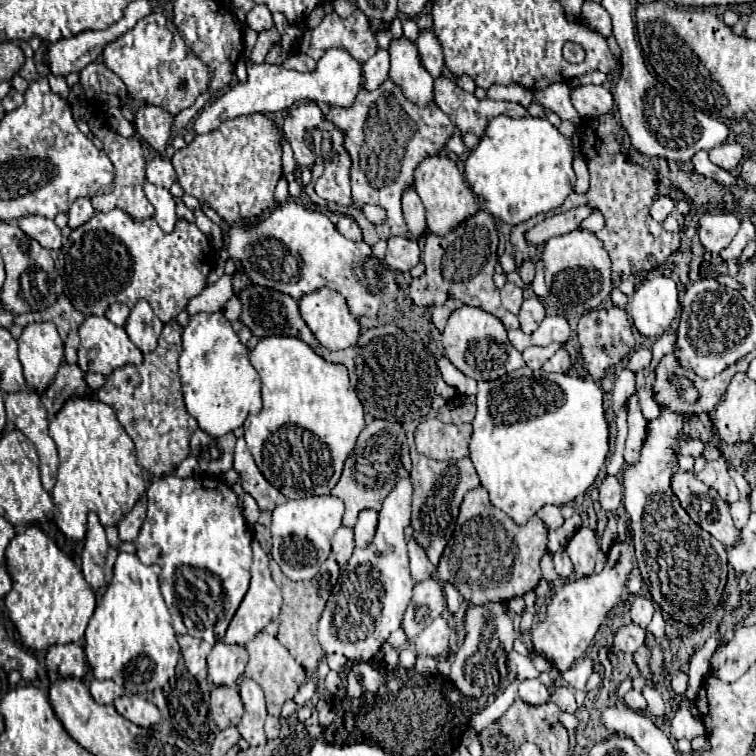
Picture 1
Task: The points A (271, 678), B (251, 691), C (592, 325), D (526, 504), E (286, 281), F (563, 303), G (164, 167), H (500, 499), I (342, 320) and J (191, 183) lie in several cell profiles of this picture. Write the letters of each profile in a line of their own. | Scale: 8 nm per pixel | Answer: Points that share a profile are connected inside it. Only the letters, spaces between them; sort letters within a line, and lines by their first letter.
A
B
C
D H
E
F
G
I
J

